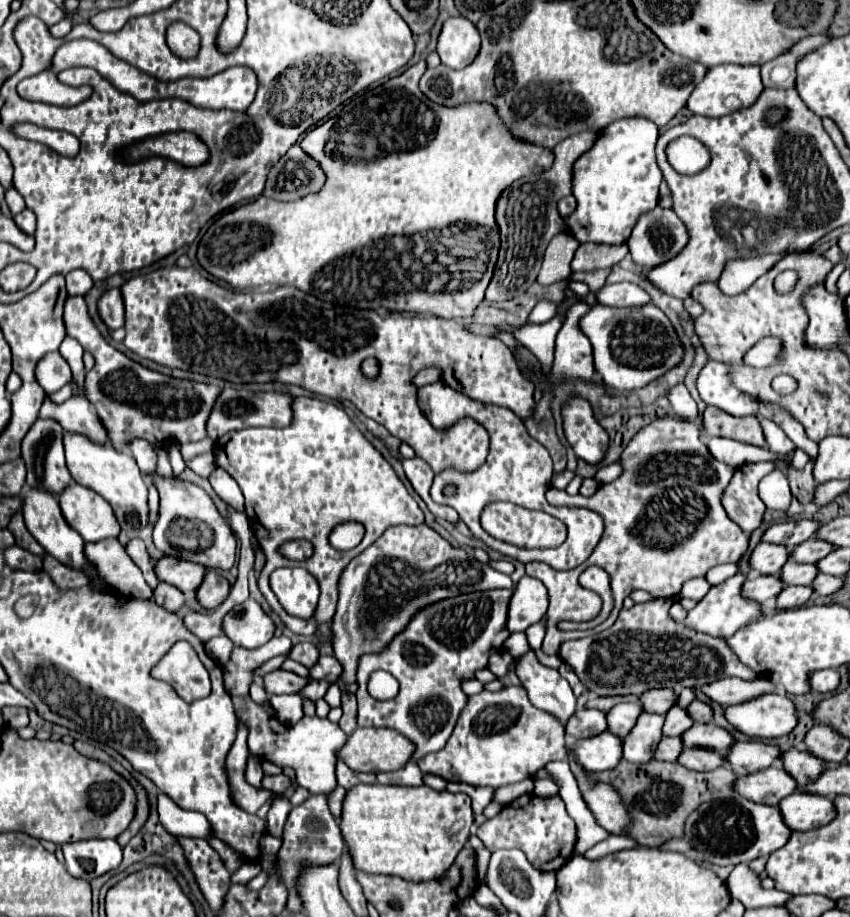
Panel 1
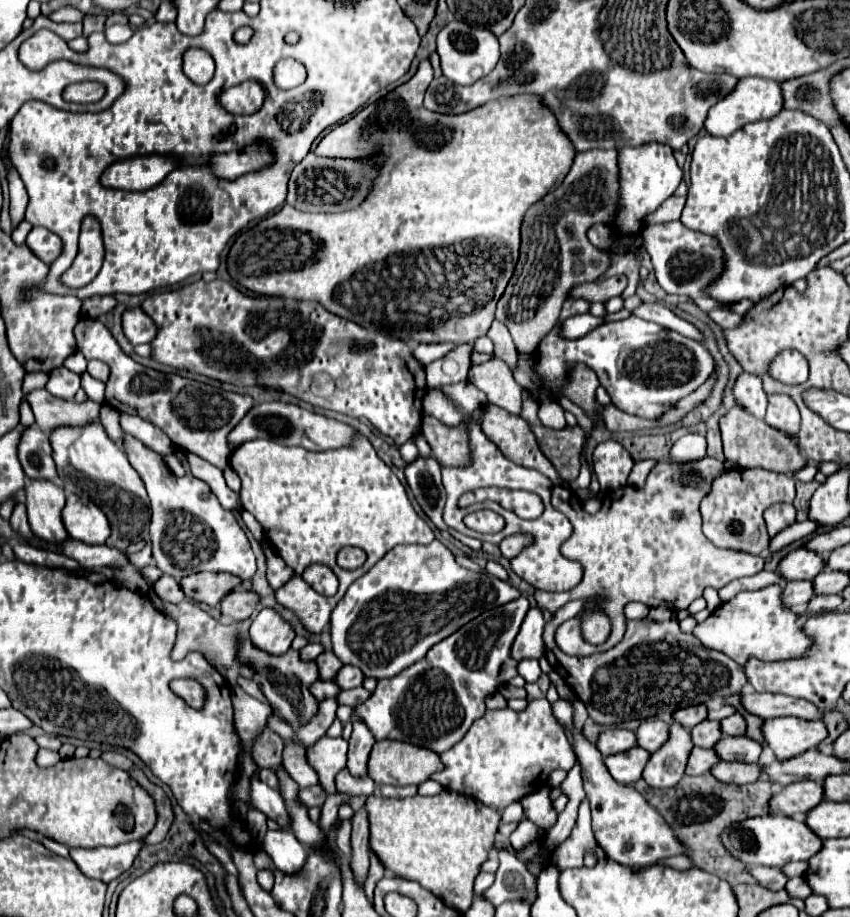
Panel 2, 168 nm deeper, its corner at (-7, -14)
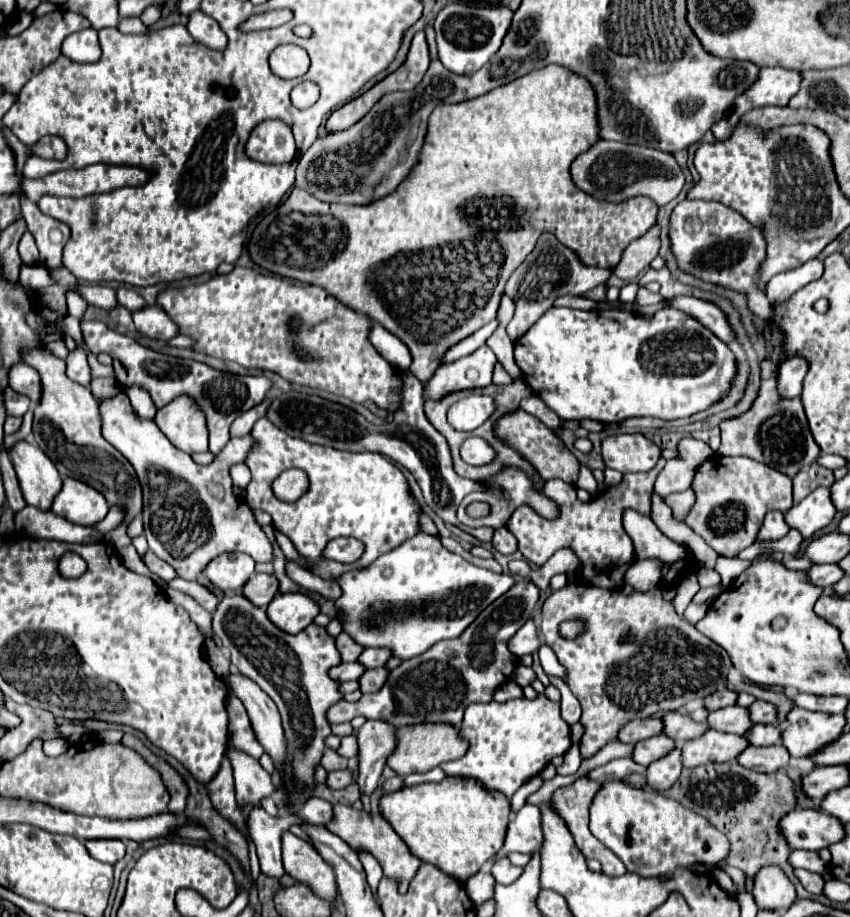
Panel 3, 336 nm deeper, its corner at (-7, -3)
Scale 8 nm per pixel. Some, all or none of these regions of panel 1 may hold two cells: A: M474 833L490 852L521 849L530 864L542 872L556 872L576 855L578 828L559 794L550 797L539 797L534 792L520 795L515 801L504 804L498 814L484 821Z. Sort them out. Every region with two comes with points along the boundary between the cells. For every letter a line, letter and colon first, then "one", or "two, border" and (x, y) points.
A: one

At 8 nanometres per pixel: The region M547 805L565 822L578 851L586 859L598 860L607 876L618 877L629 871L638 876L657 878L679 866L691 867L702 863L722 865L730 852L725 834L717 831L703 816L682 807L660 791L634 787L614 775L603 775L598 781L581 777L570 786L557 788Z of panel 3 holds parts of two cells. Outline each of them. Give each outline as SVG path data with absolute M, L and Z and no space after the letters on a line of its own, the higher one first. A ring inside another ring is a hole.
M603 775L598 781L599 791L590 805L590 832L621 859L626 871L638 876L657 878L679 866L691 867L702 863L722 865L729 854L730 845L725 834L717 831L706 818L682 807L662 792L649 787L634 787L614 775Z
M581 777L572 783L570 786L564 788L557 788L548 804L549 807L565 822L566 828L572 835L572 840L576 844L578 851L585 856L586 859L598 860L602 867L602 872L607 876L618 877L622 876L626 872L624 864L621 859L617 857L609 848L606 848L601 841L597 840L593 833L590 832L590 805L591 801L595 797L595 794L599 791L600 782L589 780L587 777Z

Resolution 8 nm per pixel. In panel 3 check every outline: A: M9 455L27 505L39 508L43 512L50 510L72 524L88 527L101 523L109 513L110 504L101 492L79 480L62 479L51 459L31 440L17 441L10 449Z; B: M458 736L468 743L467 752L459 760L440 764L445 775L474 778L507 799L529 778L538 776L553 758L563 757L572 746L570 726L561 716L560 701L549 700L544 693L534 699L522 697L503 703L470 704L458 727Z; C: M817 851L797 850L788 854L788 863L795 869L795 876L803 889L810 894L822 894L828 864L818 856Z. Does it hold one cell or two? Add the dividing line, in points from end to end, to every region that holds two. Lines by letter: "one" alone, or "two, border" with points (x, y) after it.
A: two, border (63, 479), (62, 486), (54, 496), (50, 509)
B: one
C: two, border (795, 869), (805, 868), (824, 876)

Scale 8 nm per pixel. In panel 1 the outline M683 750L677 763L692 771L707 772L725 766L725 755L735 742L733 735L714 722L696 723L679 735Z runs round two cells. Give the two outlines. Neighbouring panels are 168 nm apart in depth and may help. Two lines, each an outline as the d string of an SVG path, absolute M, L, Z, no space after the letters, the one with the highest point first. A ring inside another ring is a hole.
M714 722L693 724L687 732L679 736L682 739L683 748L714 750L723 756L727 755L730 746L735 742L729 731L716 726Z
M683 748L677 763L692 771L707 772L725 766L725 756L720 752L703 748Z

